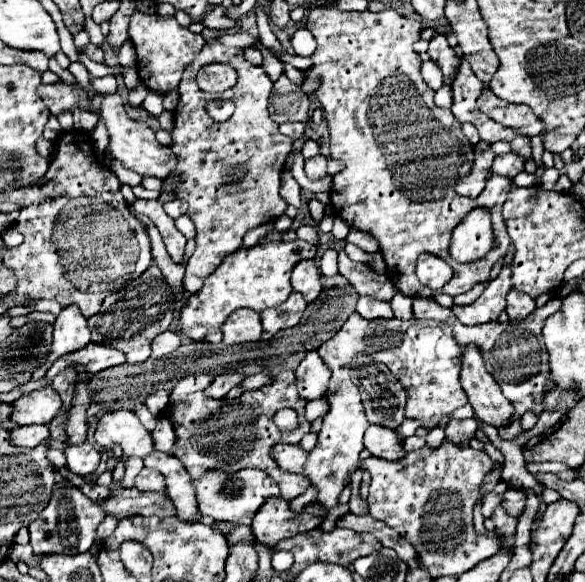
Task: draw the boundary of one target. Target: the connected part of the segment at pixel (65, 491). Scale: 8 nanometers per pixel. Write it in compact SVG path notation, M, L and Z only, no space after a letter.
M63 485L53 491L49 505L41 515L29 525L31 533L31 545L37 557L51 555L51 553L63 553L63 555L77 555L89 551L89 547L95 543L95 531L97 525L105 519L105 511L99 503L91 501L87 495L81 493L79 487Z

